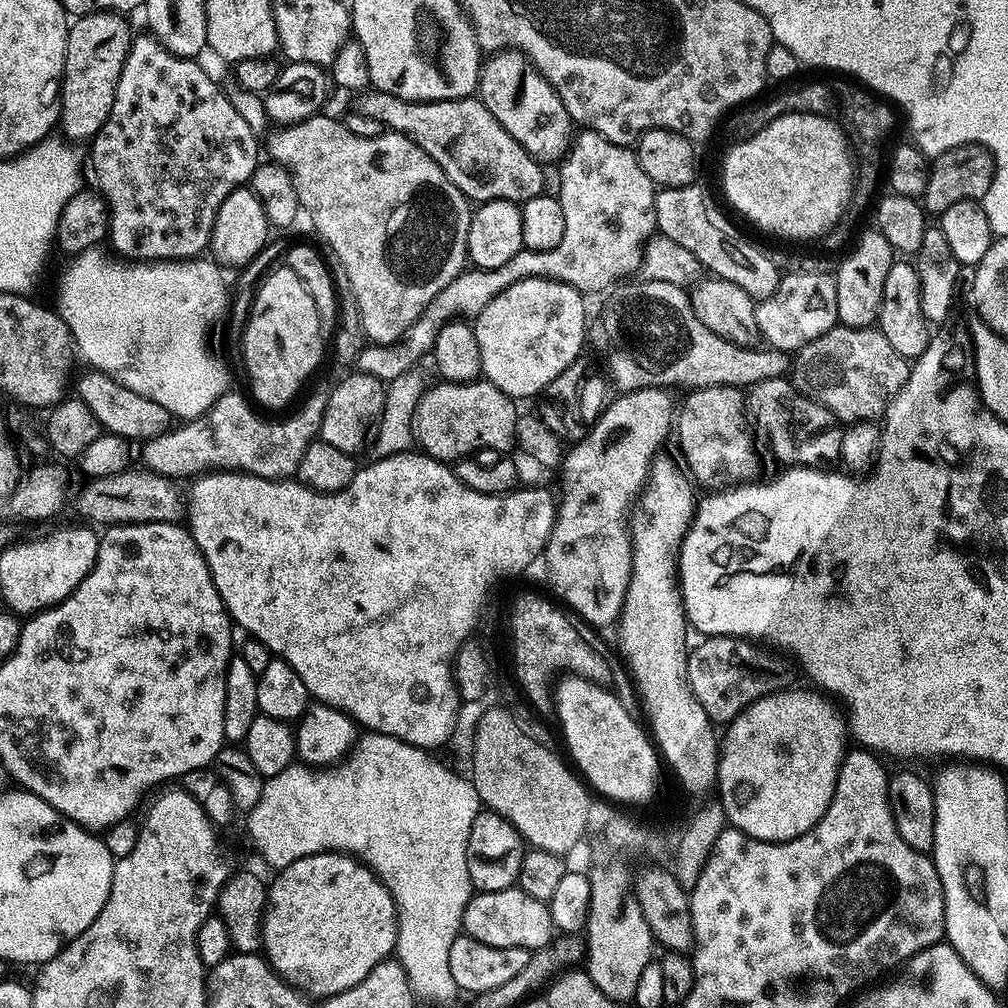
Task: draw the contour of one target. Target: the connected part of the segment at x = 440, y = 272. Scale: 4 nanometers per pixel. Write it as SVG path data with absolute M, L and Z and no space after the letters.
M317 114L300 124L280 126L272 130L276 132L269 134L266 152L269 152L272 155L269 157L284 167L292 176L301 209L305 213L308 211L308 216L312 219L317 234L332 247L333 254L340 259L340 264L344 267L341 268L342 275L348 279L348 284L352 287L352 297L356 300L356 308L360 311L360 324L364 328L365 337L372 344L392 346L407 336L409 330L414 326L414 322L430 306L432 299L437 297L446 286L450 286L450 282L454 282L454 278L458 278L460 272L465 271L466 265L469 263L468 235L474 208L468 197L462 194L462 190L458 190L458 186L454 186L454 182L450 182L450 178L446 178L442 166L438 166L438 162L434 162L434 158L430 158L430 154L426 154L426 150L419 148L409 136L403 136L401 132L384 130L376 137L359 137L352 134L339 119L335 120L332 116L324 115Z

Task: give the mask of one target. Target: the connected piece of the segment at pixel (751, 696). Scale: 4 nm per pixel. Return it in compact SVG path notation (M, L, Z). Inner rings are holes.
M712 636L699 641L701 644L688 653L688 684L692 693L702 702L706 714L717 725L727 726L740 713L745 712L763 696L771 696L781 687L772 672L740 672L741 641L735 637Z

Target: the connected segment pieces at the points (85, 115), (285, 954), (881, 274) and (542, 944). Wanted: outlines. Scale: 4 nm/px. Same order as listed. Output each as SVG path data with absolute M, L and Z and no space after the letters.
M92 12L88 16L82 16L71 21L68 30L68 41L66 42L66 58L64 59L64 78L60 81L60 119L58 121L59 131L64 131L63 135L69 141L84 140L84 142L91 141L92 137L98 134L98 130L102 130L102 126L106 122L106 118L110 114L110 106L114 106L114 94L118 90L118 78L122 76L122 66L126 62L126 54L132 45L132 38L134 35L133 29L128 29L128 24L123 15L114 12Z
M319 852L306 858L298 858L298 862L290 862L290 866L277 871L275 876L276 881L270 884L268 888L268 906L264 915L264 946L262 952L275 972L293 988L300 989L301 992L312 998L333 996L342 990L350 990L350 986L358 986L358 982L362 982L362 978L366 978L366 974L370 974L370 970L374 970L374 966L378 966L378 962L389 959L395 953L396 939L400 929L400 921L396 914L396 900L392 897L392 891L388 889L388 885L367 863L343 852Z
M862 232L851 245L852 253L834 268L838 290L838 321L846 328L870 328L879 321L886 274L890 274L890 266L894 263L894 250L881 232Z
M519 886L497 892L476 892L464 911L463 931L486 946L509 948L522 946L529 950L547 948L554 939L552 915L547 903L530 898Z

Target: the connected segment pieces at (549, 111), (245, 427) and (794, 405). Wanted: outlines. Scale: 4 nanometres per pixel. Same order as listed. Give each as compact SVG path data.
M506 47L493 52L483 61L480 70L478 98L502 122L502 130L525 148L535 160L559 162L568 154L574 139L574 125L562 98L550 86L523 52Z
M331 383L318 385L308 397L303 397L304 405L285 420L263 420L247 399L244 401L235 390L229 390L198 419L181 423L176 426L180 428L173 427L151 441L152 453L145 458L143 467L167 478L194 478L209 470L249 472L267 480L295 477L306 446L317 439L332 390Z
M785 377L770 378L751 385L746 392L746 411L755 439L764 440L765 446L772 451L773 458L781 460L781 465L818 468L831 465L828 464L831 460L839 461L844 433L841 421L827 412L821 404L816 404L813 400L806 399L801 392L797 392Z

